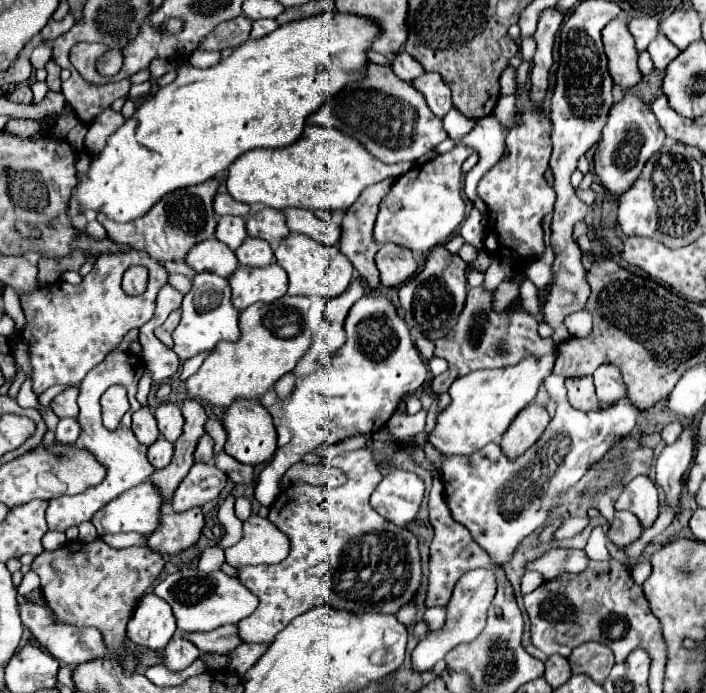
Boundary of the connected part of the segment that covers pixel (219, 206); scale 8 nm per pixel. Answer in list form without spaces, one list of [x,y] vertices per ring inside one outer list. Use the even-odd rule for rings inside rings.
[[[217,193],[213,207],[215,207],[215,215],[217,215],[217,217],[223,217],[223,215],[247,217],[247,215],[249,215],[249,205],[235,201],[229,193]]]

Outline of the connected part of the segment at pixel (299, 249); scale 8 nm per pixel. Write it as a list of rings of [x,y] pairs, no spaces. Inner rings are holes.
[[[289,233],[287,239],[283,239],[275,247],[273,253],[275,253],[277,263],[287,271],[287,277],[289,277],[287,293],[289,295],[319,295],[329,301],[341,295],[349,287],[353,265],[351,261],[347,261],[347,257],[343,257],[343,253],[339,253],[337,247],[321,245],[307,235]]]

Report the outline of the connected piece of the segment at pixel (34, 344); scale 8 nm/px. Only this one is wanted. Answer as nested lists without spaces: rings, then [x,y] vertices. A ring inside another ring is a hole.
[[[129,251],[101,255],[79,285],[59,281],[41,287],[35,293],[25,293],[21,297],[25,327],[19,331],[19,337],[29,347],[33,391],[39,395],[51,385],[79,385],[107,353],[117,349],[127,331],[141,327],[151,319],[157,291],[165,283],[167,271],[161,263],[143,251]],[[131,265],[143,265],[149,269],[147,291],[137,297],[129,297],[121,289],[121,277]]]

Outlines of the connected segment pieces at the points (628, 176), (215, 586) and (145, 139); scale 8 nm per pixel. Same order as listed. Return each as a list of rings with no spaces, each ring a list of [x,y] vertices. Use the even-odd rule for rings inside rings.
[[[625,93],[625,97],[611,107],[611,113],[603,127],[601,141],[595,149],[595,173],[617,197],[631,185],[631,181],[639,177],[645,163],[663,147],[663,141],[665,133],[657,123],[657,117],[651,113],[651,107],[641,97]]]
[[[181,569],[173,575],[167,575],[153,593],[171,605],[177,619],[177,629],[189,633],[205,633],[221,625],[237,625],[241,619],[249,617],[259,605],[259,599],[245,585],[241,585],[235,577],[229,577],[223,571],[203,573],[199,569]]]
[[[321,13],[321,15],[313,15],[313,17],[305,17],[305,19],[297,19],[291,23],[285,23],[281,27],[277,27],[273,33],[261,37],[261,39],[249,39],[247,43],[243,43],[241,47],[237,47],[227,59],[223,59],[221,63],[217,63],[215,67],[209,69],[193,69],[189,63],[179,65],[179,75],[171,85],[161,87],[151,99],[147,99],[135,113],[131,119],[127,119],[119,131],[115,131],[109,139],[107,145],[103,149],[103,153],[91,161],[89,165],[89,175],[85,181],[77,183],[77,193],[75,193],[75,201],[79,203],[79,209],[91,209],[91,211],[103,211],[109,219],[117,221],[117,223],[127,223],[133,221],[137,217],[141,217],[143,213],[147,213],[165,193],[171,193],[175,189],[181,187],[189,187],[189,185],[197,185],[203,183],[211,177],[215,177],[217,173],[225,171],[239,155],[243,155],[249,149],[257,149],[257,147],[267,147],[267,149],[275,149],[275,147],[287,147],[291,143],[295,143],[305,127],[305,119],[319,109],[319,105],[323,105],[323,101],[329,101],[329,97],[333,97],[335,93],[339,93],[339,89],[345,89],[347,85],[351,85],[351,81],[359,81],[363,77],[367,77],[367,51],[371,51],[373,41],[377,41],[381,37],[381,27],[367,17],[355,17],[349,13]]]

